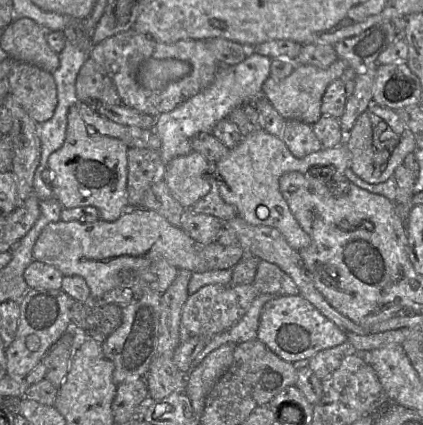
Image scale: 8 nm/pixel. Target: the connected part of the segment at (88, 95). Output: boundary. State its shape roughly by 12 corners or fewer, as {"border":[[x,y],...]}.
{"border":[[91,58],[75,83],[78,101],[120,105],[108,74]]}

